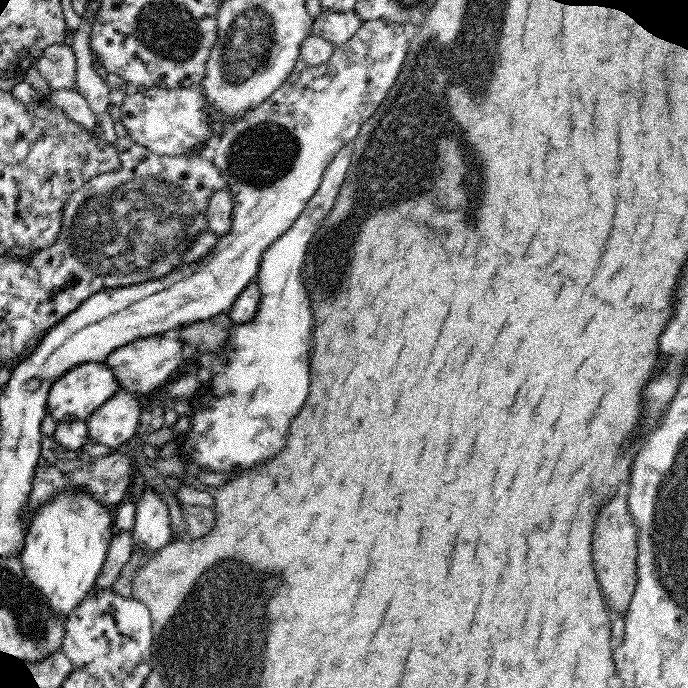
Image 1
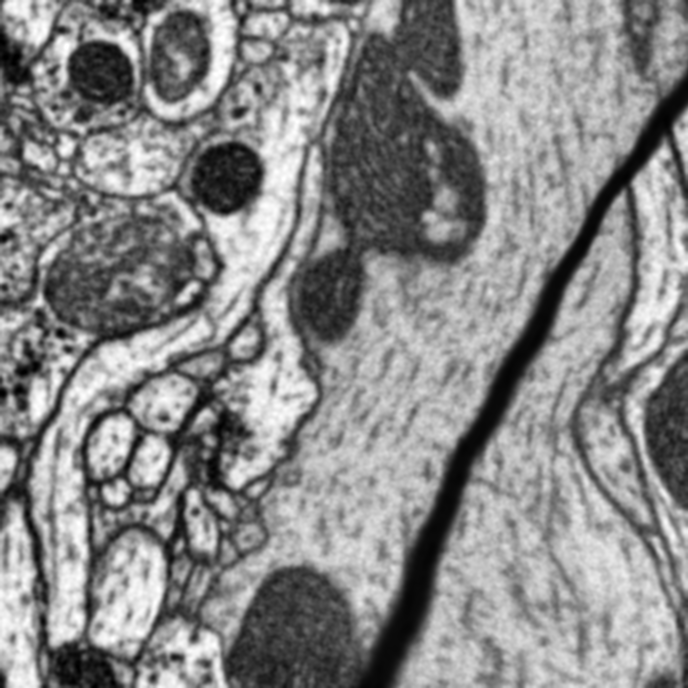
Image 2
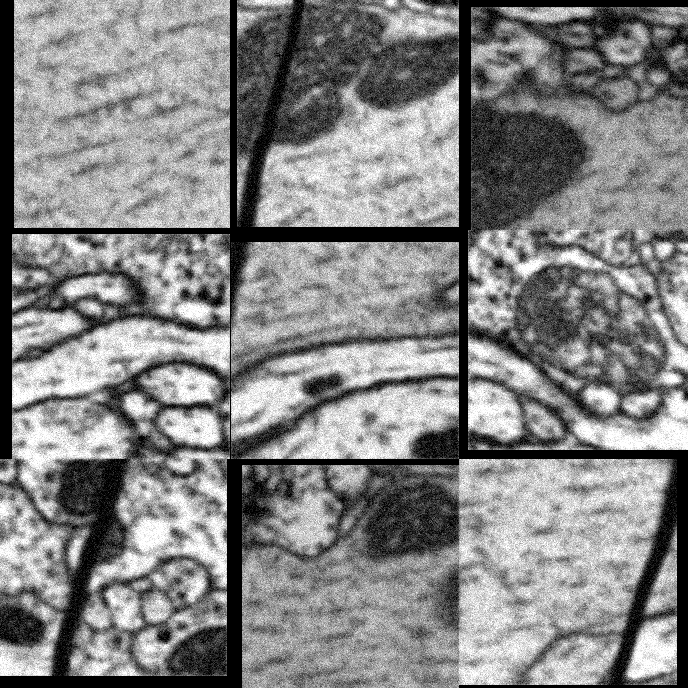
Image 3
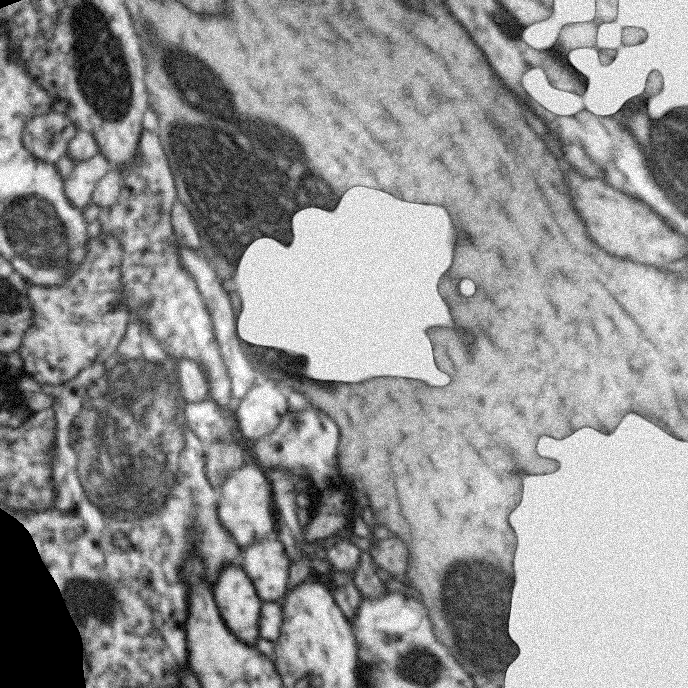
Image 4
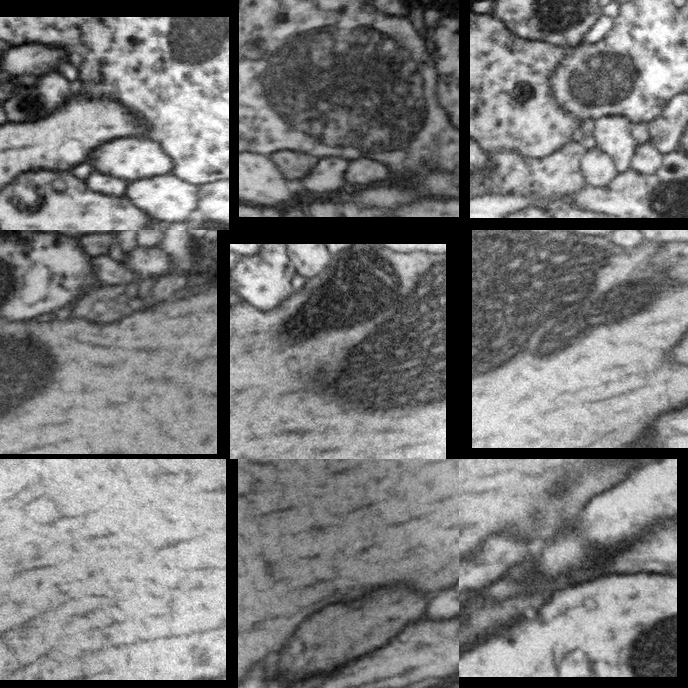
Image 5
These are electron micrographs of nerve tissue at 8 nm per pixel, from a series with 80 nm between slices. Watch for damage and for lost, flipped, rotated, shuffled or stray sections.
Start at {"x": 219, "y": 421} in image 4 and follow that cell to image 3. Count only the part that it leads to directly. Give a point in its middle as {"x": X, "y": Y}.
{"x": 599, "y": 400}

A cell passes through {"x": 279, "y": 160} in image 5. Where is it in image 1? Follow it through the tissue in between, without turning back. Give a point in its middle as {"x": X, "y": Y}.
{"x": 206, "y": 335}

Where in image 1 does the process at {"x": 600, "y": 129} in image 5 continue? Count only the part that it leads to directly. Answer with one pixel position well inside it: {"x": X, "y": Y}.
{"x": 336, "y": 29}

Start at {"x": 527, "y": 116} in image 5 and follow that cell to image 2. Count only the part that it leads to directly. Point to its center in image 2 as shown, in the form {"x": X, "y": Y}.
{"x": 144, "y": 155}

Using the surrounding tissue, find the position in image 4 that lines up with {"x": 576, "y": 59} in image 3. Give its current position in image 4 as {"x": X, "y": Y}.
{"x": 376, "y": 599}

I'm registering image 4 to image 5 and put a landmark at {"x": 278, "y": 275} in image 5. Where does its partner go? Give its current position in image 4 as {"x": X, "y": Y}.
{"x": 300, "y": 432}

